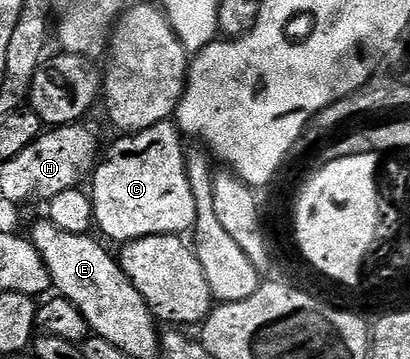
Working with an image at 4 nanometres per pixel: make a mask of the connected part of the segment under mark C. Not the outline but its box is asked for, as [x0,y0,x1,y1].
[90,119,196,242]

